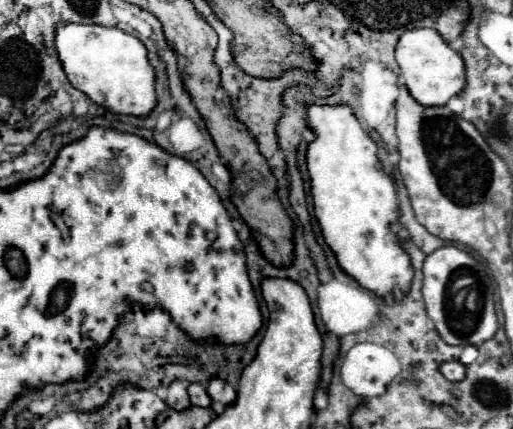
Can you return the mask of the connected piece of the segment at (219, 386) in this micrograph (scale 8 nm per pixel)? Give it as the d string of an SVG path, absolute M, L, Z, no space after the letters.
M213 376L213 378L209 380L209 384L207 384L207 394L209 394L213 400L219 400L223 406L227 406L227 404L231 404L231 400L235 400L235 388L233 388L229 382L225 382L225 380L217 378L217 376Z

